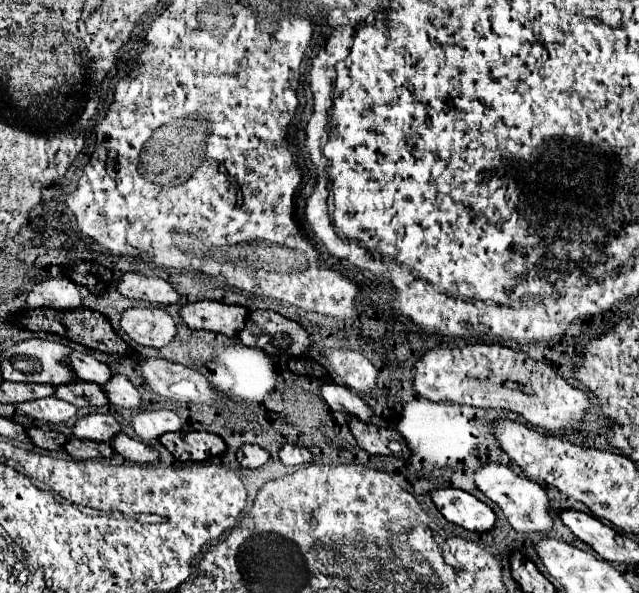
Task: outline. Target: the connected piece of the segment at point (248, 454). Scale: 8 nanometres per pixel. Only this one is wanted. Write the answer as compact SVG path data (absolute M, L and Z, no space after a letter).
M242 445L236 453L238 461L242 467L248 467L248 469L258 469L262 467L268 459L270 459L270 453L258 445Z

